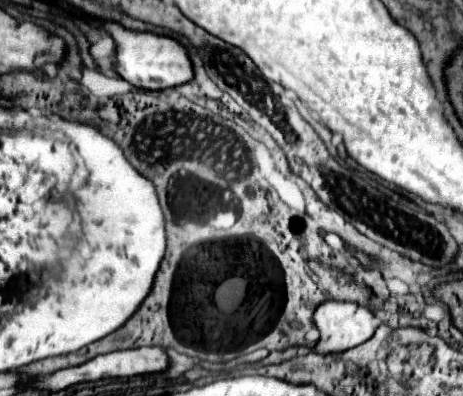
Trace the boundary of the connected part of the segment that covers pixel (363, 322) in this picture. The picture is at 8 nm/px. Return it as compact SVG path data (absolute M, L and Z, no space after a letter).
M328 300L316 308L314 324L320 330L318 352L328 354L366 342L374 334L378 320L368 306L358 302Z

